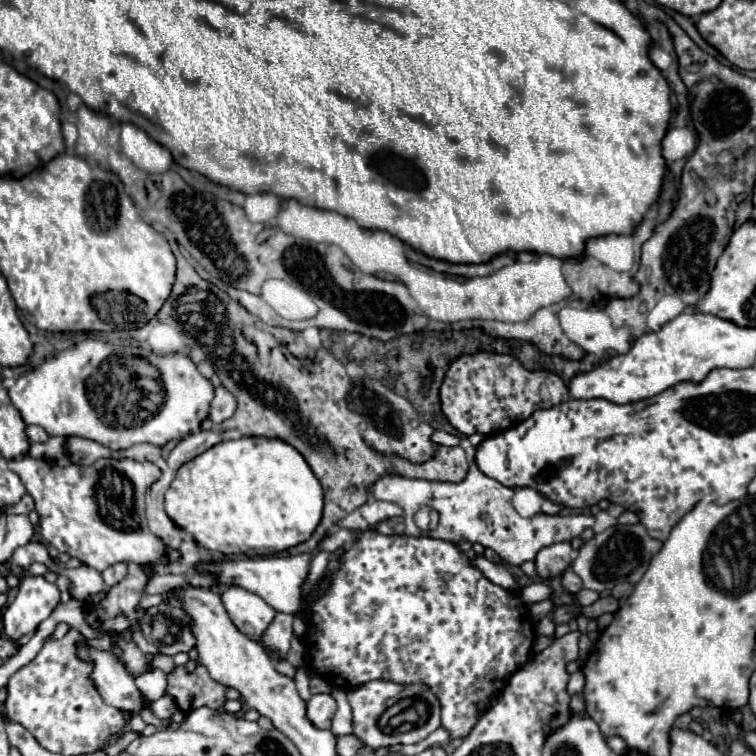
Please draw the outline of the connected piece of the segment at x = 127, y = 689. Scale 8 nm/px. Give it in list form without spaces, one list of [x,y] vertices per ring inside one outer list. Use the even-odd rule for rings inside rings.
[[[85,646],[79,656],[95,662],[91,678],[107,704],[117,706],[127,714],[141,714],[143,708],[149,708],[149,700],[137,690],[133,676],[109,652],[99,652],[91,646]]]

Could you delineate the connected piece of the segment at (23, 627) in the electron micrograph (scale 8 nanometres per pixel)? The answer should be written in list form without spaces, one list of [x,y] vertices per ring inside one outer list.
[[[23,574],[15,600],[3,614],[3,630],[9,640],[17,642],[23,634],[35,630],[59,604],[59,588],[43,576]]]

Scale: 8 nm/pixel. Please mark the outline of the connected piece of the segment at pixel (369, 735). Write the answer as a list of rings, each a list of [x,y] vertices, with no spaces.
[[[375,680],[349,690],[347,698],[353,708],[353,734],[375,750],[381,746],[417,744],[441,726],[441,702],[425,684]]]

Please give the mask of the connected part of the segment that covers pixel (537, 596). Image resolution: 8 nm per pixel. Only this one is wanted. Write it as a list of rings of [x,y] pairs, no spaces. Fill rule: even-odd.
[[[537,580],[537,582],[533,582],[533,584],[525,586],[525,588],[521,588],[521,600],[525,604],[529,604],[529,606],[537,604],[537,602],[543,602],[543,600],[549,600],[551,594],[553,594],[553,588],[549,584],[541,582],[541,580]]]

